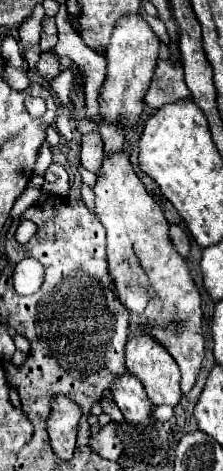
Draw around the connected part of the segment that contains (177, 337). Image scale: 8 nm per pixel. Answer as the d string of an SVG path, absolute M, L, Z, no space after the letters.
M120 150L116 154L104 154L102 168L96 172L96 216L106 228L108 234L108 262L110 262L110 274L114 278L114 284L118 288L120 302L130 312L130 334L134 330L146 330L152 334L166 350L176 358L176 364L182 372L182 392L188 394L192 386L196 384L198 372L202 368L204 358L204 334L202 334L202 300L198 294L198 288L190 276L190 270L184 262L184 258L174 250L172 238L170 238L170 222L166 220L162 208L154 202L154 198L146 192L142 180L132 168L130 154Z

